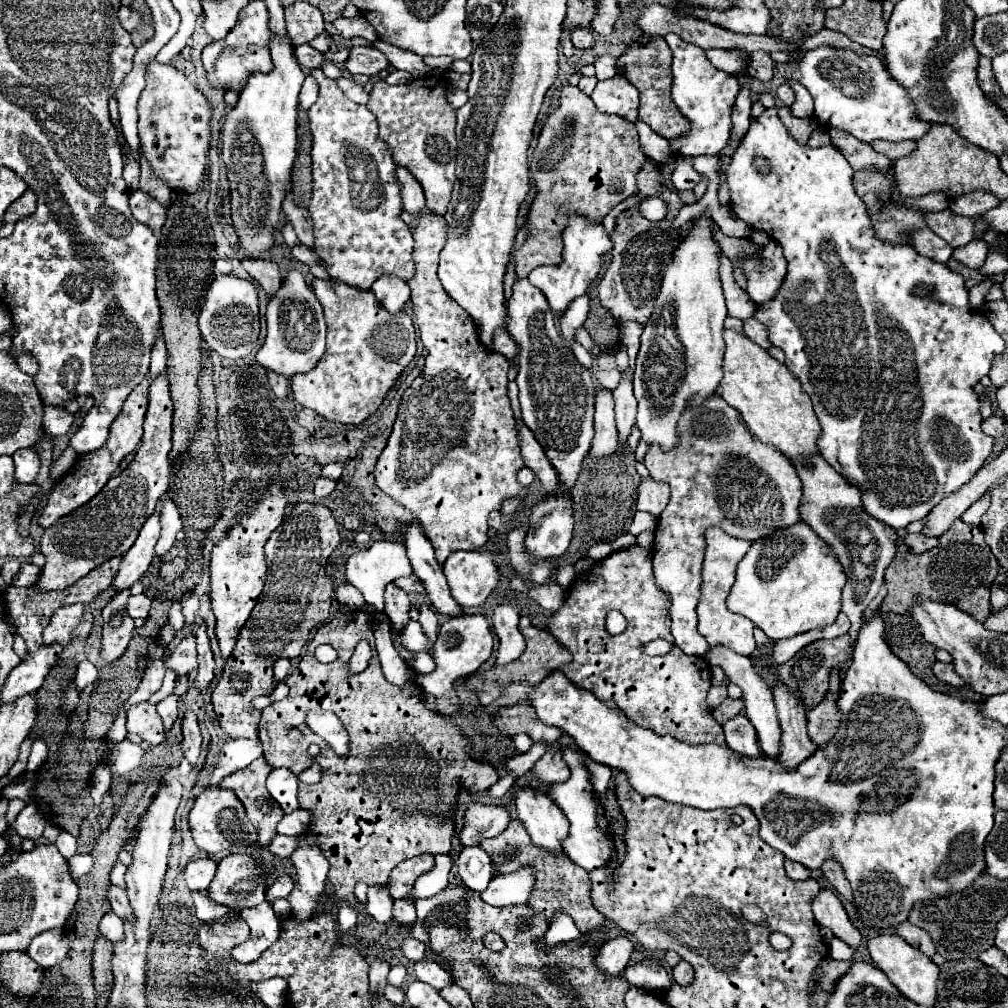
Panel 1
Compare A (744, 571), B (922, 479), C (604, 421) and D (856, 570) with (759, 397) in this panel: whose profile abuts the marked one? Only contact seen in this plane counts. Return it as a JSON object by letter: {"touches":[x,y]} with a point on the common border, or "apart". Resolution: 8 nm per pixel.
{"A":"apart","B":{"touches":[799,383]},"C":"apart","D":{"touches":[804,455]}}

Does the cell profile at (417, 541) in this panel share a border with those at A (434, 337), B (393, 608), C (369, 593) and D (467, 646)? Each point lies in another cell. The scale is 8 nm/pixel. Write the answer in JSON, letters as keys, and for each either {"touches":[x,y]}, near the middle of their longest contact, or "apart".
{"A":{"touches":[433,550]},"B":"apart","C":{"touches":[408,558]},"D":{"touches":[457,615]}}

